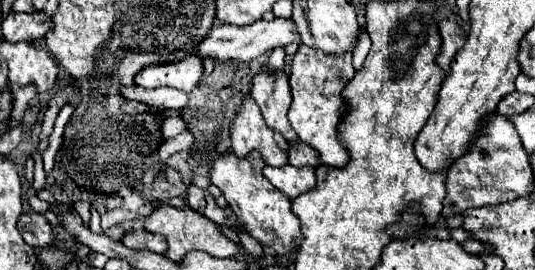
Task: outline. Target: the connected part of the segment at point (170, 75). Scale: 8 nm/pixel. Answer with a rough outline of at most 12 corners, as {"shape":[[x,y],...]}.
{"shape":[[203,60],[145,66],[135,82],[147,90],[169,86],[193,92],[203,76]]}

